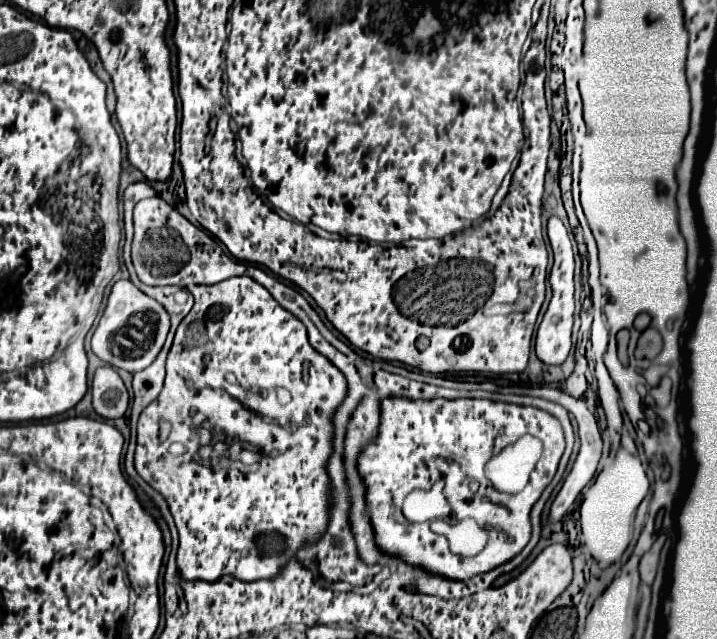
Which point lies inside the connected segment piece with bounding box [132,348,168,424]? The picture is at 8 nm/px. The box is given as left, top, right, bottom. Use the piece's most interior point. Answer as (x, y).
(147, 384)

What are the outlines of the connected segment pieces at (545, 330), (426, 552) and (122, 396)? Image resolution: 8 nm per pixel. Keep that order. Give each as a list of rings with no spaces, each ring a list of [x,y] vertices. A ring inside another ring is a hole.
[[[552,216],[548,220],[548,238],[550,238],[550,246],[554,252],[554,266],[550,272],[550,284],[552,284],[552,300],[550,306],[544,314],[544,320],[538,328],[538,336],[536,336],[536,354],[544,364],[562,364],[570,353],[570,334],[574,324],[575,299],[574,299],[574,271],[575,260],[572,249],[572,242],[568,236],[568,231],[564,228],[562,220]]]
[[[384,398],[380,400],[378,434],[364,444],[358,454],[358,474],[366,488],[366,516],[374,530],[374,542],[380,552],[448,580],[468,580],[490,572],[518,556],[528,544],[532,532],[530,510],[540,498],[542,490],[552,482],[562,454],[564,432],[560,422],[540,408],[480,398]],[[524,432],[532,432],[532,436],[540,436],[540,440],[544,440],[544,460],[548,460],[548,464],[536,464],[528,480],[530,484],[522,492],[496,492],[490,480],[484,476],[484,464],[496,456],[504,444],[508,444],[508,440],[516,440],[516,436],[524,436]],[[440,478],[446,480],[446,486]],[[470,480],[480,482],[478,492],[470,490]],[[464,518],[476,520],[478,526],[490,532],[490,542],[484,552],[472,558],[452,554],[448,550],[448,540],[430,530],[430,522],[434,520],[456,524]],[[502,530],[506,532],[508,540],[502,540]]]
[[[102,366],[94,372],[92,404],[96,414],[108,420],[116,420],[126,414],[128,390],[112,366]]]

